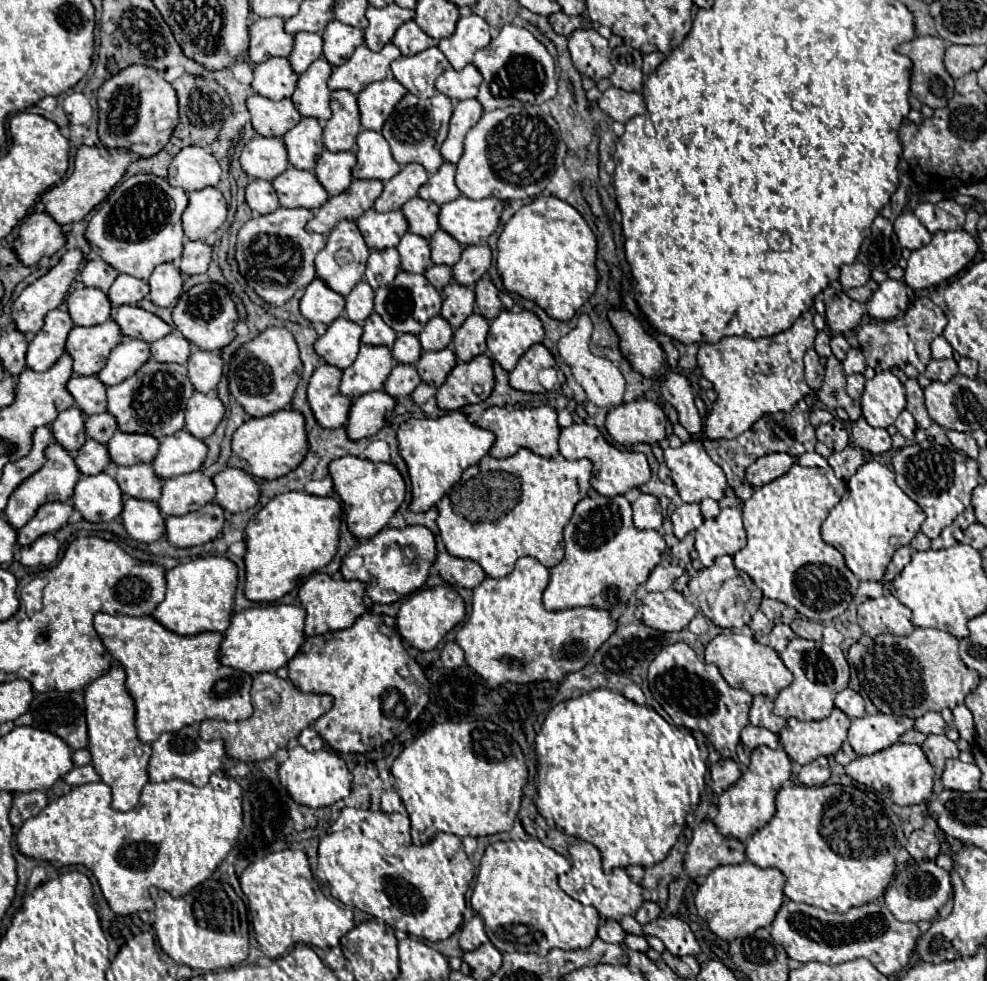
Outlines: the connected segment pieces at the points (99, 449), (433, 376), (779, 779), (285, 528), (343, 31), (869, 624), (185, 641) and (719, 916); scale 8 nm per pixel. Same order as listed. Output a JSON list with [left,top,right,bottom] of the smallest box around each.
[[74,439,110,475],[416,349,456,387],[714,745,792,841],[244,491,340,603],[322,19,364,67],[858,593,914,637],[94,615,252,743],[694,863,786,941]]

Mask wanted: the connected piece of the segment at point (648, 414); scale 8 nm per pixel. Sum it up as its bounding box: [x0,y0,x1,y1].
[606,399,666,445]

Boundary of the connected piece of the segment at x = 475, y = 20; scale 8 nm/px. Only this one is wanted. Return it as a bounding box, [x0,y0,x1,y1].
[438,15,490,71]

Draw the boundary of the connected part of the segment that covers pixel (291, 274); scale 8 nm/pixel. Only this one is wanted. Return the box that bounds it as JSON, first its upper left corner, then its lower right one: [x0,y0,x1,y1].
[236,207,324,305]

